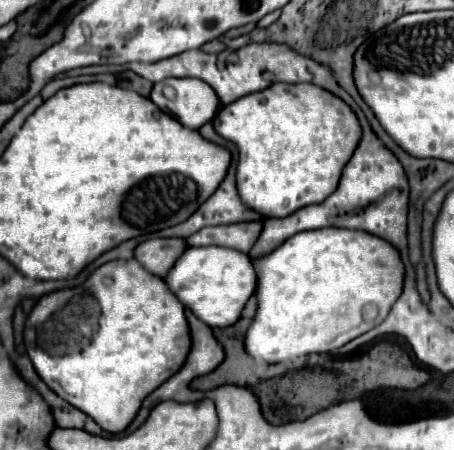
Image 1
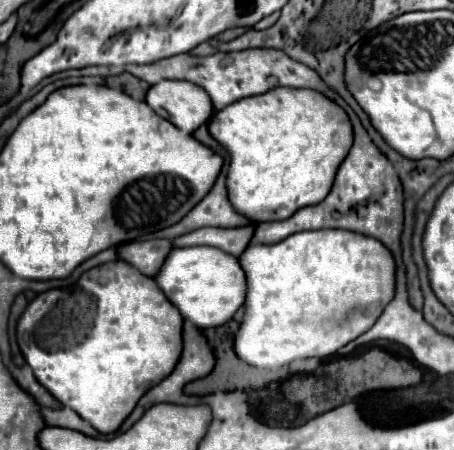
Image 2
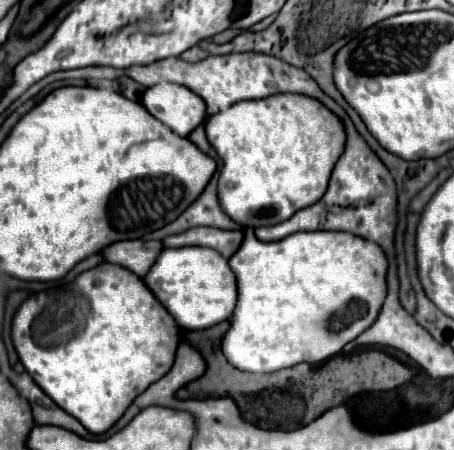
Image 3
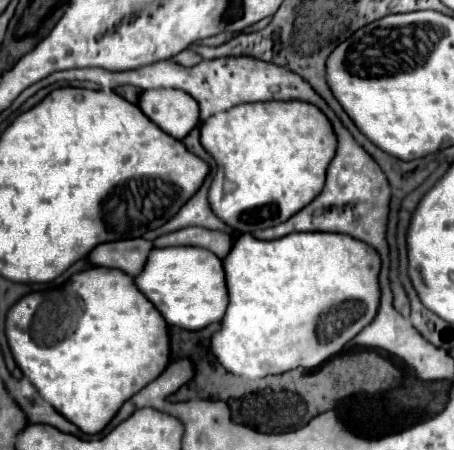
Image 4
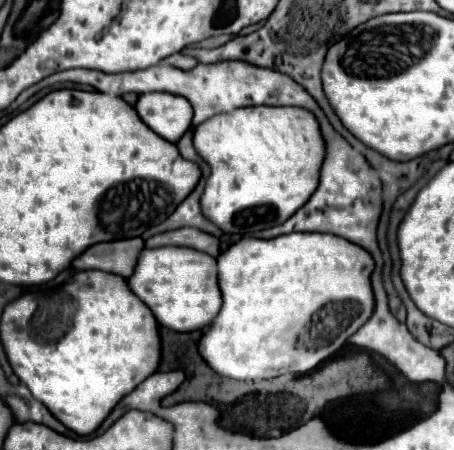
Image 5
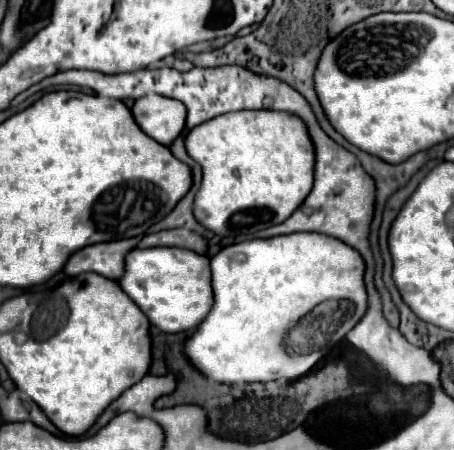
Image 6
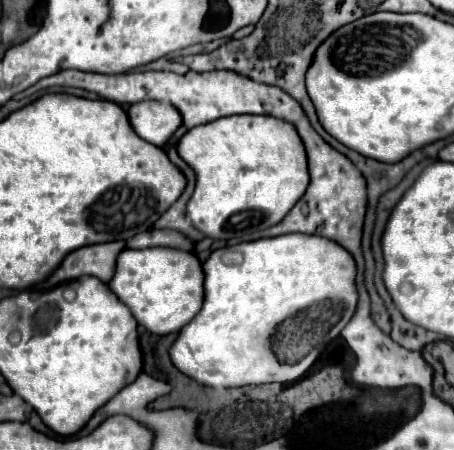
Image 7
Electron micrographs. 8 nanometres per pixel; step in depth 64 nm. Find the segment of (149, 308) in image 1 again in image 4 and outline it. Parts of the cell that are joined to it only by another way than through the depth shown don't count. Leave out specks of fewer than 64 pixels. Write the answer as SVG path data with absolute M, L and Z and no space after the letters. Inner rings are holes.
M104 266L86 268L70 278L68 288L72 288L72 292L76 292L84 304L84 312L80 312L80 320L76 320L72 336L64 336L64 340L56 340L56 344L36 344L36 340L32 340L32 320L36 320L36 308L44 304L44 296L28 294L8 312L6 338L16 364L36 386L42 398L82 432L98 434L108 426L126 400L130 400L136 392L140 392L140 388L150 384L166 370L170 360L170 330L166 320L160 318L160 312L156 312L156 306L148 302L148 298L136 288L134 278L126 272Z

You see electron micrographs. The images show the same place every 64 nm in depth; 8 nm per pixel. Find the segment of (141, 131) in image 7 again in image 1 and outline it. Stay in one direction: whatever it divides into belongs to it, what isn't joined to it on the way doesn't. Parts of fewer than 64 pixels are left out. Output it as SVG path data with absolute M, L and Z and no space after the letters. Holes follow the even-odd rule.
M166 78L158 84L154 84L152 102L162 110L172 114L178 122L182 122L188 128L198 130L206 122L210 122L218 108L220 100L216 100L216 92L204 84L204 80L192 80L192 78ZM164 86L172 86L176 90L176 98L168 100L164 96Z

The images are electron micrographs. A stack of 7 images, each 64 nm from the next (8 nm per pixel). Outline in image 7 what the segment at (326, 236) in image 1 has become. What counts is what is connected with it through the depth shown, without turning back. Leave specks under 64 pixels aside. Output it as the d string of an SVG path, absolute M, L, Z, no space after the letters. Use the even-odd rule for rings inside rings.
M284 234L220 248L204 262L204 306L200 314L180 330L178 340L170 348L170 358L182 374L212 388L294 382L308 372L318 354L302 358L296 364L280 364L280 360L272 356L272 348L268 348L268 344L272 344L272 332L276 332L288 316L296 316L300 310L322 300L340 300L356 310L356 270L356 262L348 250L316 234Z

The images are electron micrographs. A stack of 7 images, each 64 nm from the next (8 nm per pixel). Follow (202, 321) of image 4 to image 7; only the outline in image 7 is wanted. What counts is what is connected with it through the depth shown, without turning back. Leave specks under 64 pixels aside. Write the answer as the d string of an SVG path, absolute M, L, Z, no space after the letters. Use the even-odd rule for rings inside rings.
M144 248L124 250L118 256L114 278L108 282L112 292L132 310L138 324L154 334L172 334L184 328L204 302L202 262L184 250Z

